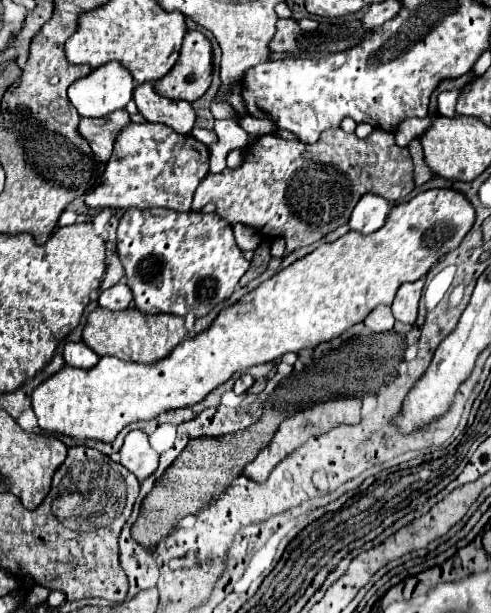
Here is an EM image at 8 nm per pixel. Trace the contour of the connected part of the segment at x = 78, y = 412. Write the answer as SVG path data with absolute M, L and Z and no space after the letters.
M445 188L419 192L413 200L395 206L387 216L385 226L377 232L361 236L359 232L351 230L339 240L323 244L311 254L283 268L281 272L265 280L259 288L245 294L239 302L223 308L205 332L193 338L187 336L163 360L157 360L153 364L141 364L125 362L115 356L101 356L99 362L89 370L71 366L61 368L57 374L47 378L31 396L39 428L47 432L67 434L79 440L97 438L103 442L113 442L115 436L123 430L123 426L131 422L153 420L163 412L201 402L211 390L227 382L235 372L241 372L255 364L273 362L285 352L299 352L305 348L315 348L321 342L333 340L353 324L363 322L365 316L377 304L391 304L397 288L403 282L415 282L425 276L443 254L455 250L461 244L465 234L473 228L473 222L475 208L461 192Z

